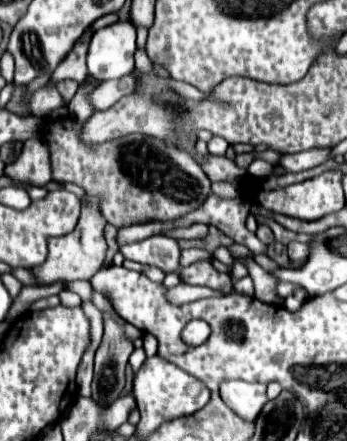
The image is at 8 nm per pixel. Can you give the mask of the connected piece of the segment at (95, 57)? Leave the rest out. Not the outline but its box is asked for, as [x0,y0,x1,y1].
[88,21,136,81]

